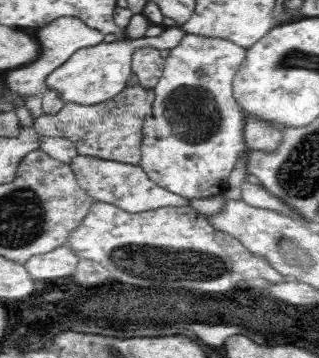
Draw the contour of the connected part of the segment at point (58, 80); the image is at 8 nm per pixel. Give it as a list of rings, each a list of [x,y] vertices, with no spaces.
[[[181,26],[164,27],[159,37],[143,37],[125,43],[99,43],[94,47],[85,47],[75,52],[63,65],[55,68],[46,79],[46,87],[56,89],[65,102],[95,106],[121,93],[128,85],[132,73],[132,55],[137,48],[151,46],[158,50],[174,49],[181,43],[185,35]]]

